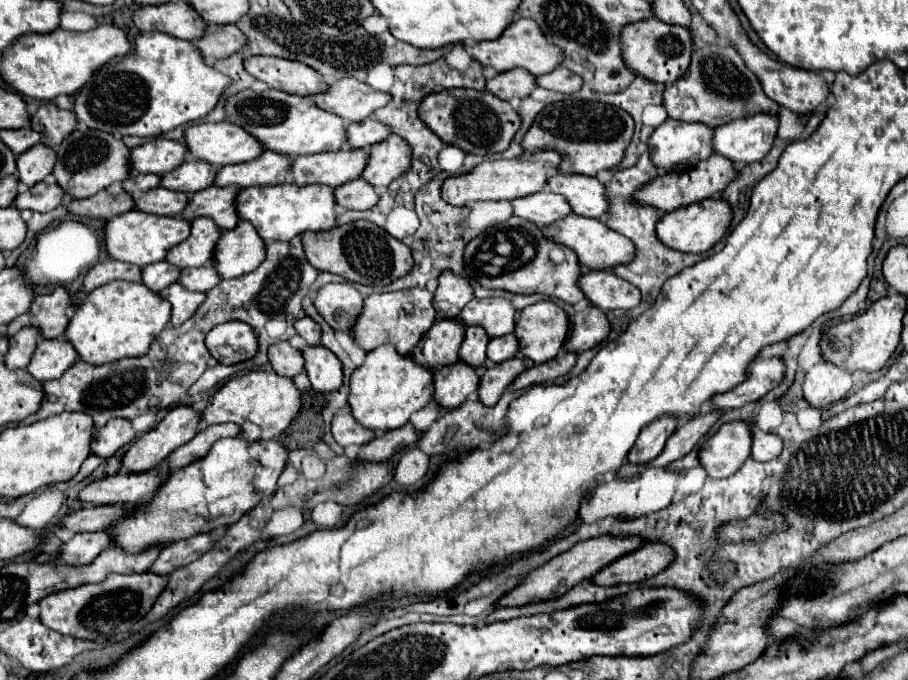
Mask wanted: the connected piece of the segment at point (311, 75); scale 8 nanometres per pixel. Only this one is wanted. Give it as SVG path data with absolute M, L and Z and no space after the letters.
M248 57L244 59L244 67L258 81L264 81L268 87L286 93L318 95L320 91L328 89L318 71L312 71L312 67L304 67L302 63L290 59Z

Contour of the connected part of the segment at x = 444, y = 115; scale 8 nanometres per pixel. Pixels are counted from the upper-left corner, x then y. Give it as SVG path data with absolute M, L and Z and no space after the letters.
M450 89L428 95L420 103L420 119L448 145L456 145L466 153L490 155L506 151L522 125L520 113L512 105L490 91Z

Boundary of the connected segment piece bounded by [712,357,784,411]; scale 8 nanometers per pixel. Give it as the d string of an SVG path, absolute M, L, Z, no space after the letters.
M756 359L748 369L748 379L736 385L732 391L714 395L714 405L722 411L742 407L752 401L760 401L768 391L778 387L784 379L784 359Z

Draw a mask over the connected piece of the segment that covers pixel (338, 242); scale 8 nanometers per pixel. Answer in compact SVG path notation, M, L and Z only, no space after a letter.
M354 221L342 227L334 227L330 231L308 231L308 235L302 235L302 245L308 261L318 271L336 273L348 281L380 289L404 277L414 267L410 249L370 221Z

